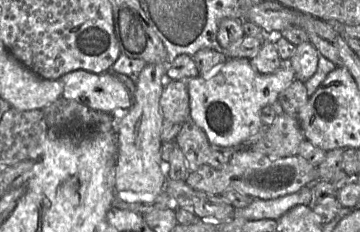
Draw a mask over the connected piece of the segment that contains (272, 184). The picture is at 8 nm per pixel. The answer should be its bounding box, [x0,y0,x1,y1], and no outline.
[185,147,316,199]

